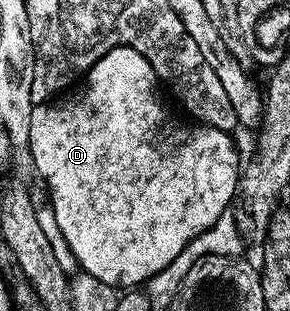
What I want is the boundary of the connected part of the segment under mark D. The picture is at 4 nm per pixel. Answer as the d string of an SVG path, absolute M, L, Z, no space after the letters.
M117 46L104 52L104 56L100 56L100 60L96 60L96 64L92 64L86 71L85 81L86 87L79 94L72 95L71 98L62 96L57 100L35 105L32 112L32 128L30 129L30 151L32 152L34 169L37 177L42 177L46 181L47 188L50 189L50 206L54 209L54 222L58 225L58 230L62 233L67 248L74 253L75 260L82 265L79 267L85 273L96 276L96 280L104 280L109 286L138 288L156 276L162 269L168 268L190 241L194 240L196 236L200 236L205 230L212 229L221 214L231 209L238 192L240 177L238 150L234 147L233 140L230 139L233 137L227 131L218 130L214 126L201 124L181 126L180 123L173 122L170 119L169 108L162 103L162 98L158 95L158 89L160 89L158 71L140 52L136 52L136 48Z

